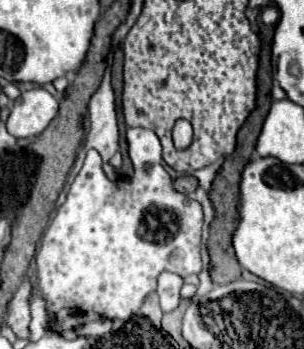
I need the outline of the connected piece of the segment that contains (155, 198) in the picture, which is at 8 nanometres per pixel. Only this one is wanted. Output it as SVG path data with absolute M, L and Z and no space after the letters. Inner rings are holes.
M141 127L128 128L126 131L126 138L128 143L128 153L135 167L135 175L133 177L117 180L116 183L109 181L101 169L101 159L93 159L93 151L87 151L87 159L91 159L91 165L85 163L83 169L79 171L79 175L75 177L75 181L71 183L71 189L67 193L67 199L65 203L59 207L57 215L51 219L45 235L43 235L43 241L41 241L41 249L39 249L39 255L37 255L37 283L49 303L47 307L47 313L51 315L51 325L55 331L61 331L61 329L75 329L77 325L83 323L83 315L91 315L91 317L105 317L105 319L127 319L131 317L143 303L143 299L157 287L157 277L161 271L171 271L171 273L177 273L181 277L185 275L191 275L191 273L199 273L201 269L201 255L199 255L199 243L201 243L201 225L203 225L203 211L201 211L201 205L193 199L189 199L187 195L183 193L177 193L173 191L173 179L167 175L167 171L161 167L161 143L159 143L159 137L151 131L151 129L143 129ZM145 215L151 215L151 229L145 221ZM61 301L65 301L67 307L75 309L75 311L67 311L65 315L59 315L55 317L55 311L53 307L55 305L61 305Z

